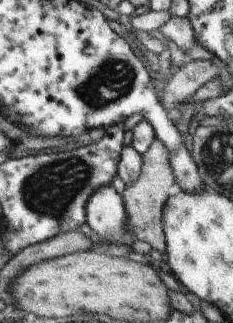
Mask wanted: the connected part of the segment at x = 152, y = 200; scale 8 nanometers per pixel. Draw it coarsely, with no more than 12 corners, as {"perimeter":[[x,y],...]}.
{"perimeter":[[168,145],[145,154],[123,194],[137,240],[168,256],[165,209],[178,189]]}

